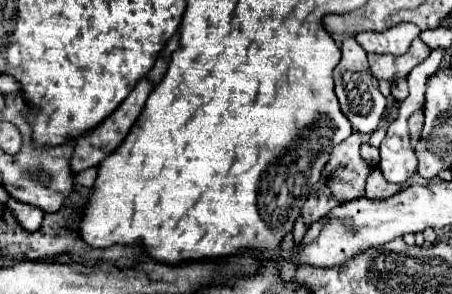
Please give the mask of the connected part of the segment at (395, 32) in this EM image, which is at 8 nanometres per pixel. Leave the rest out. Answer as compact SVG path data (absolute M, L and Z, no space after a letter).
M398 23L382 33L362 31L354 35L354 39L368 51L368 53L390 53L402 55L410 43L420 35L420 29L414 23Z

